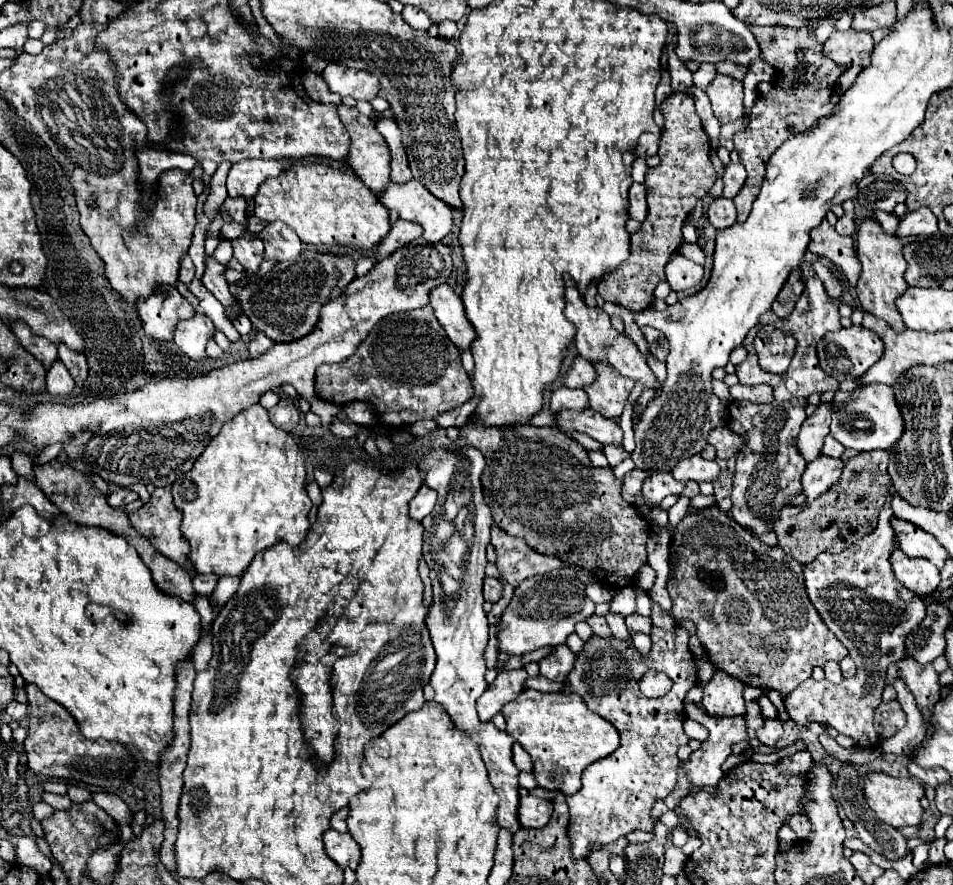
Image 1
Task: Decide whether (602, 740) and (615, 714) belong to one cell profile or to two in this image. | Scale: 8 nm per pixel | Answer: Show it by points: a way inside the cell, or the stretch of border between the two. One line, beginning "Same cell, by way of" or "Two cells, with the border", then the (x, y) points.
Two cells, with the border (588, 707), (589, 711), (600, 715), (611, 723), (617, 729), (620, 737), (619, 748), (613, 751), (612, 755), (607, 755), (604, 759), (589, 765)

